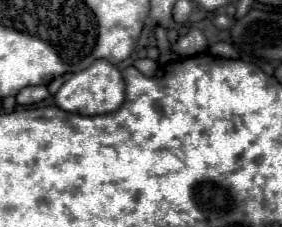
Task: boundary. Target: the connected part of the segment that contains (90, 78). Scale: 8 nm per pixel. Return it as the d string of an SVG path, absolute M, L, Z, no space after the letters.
M95 60L89 68L69 76L65 84L55 94L55 104L71 114L83 116L97 116L97 114L111 114L115 112L125 98L125 84L121 72L107 60Z

